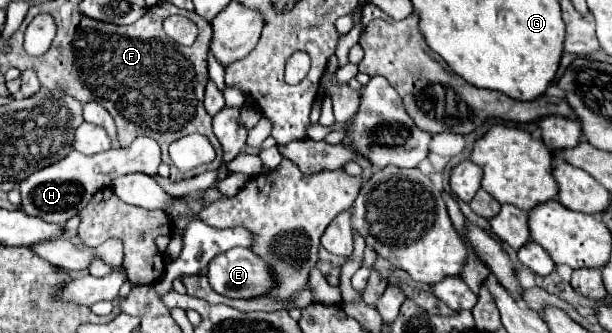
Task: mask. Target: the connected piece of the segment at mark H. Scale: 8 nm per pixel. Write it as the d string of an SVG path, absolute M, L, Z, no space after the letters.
M137 137L129 147L125 149L109 149L99 155L83 155L79 151L71 151L65 159L61 159L57 165L43 167L35 171L31 177L21 181L21 205L27 215L39 217L49 223L65 223L73 215L77 215L91 197L99 189L107 189L109 183L127 173L145 173L149 177L157 175L157 167L161 165L161 149L159 145L149 137Z

